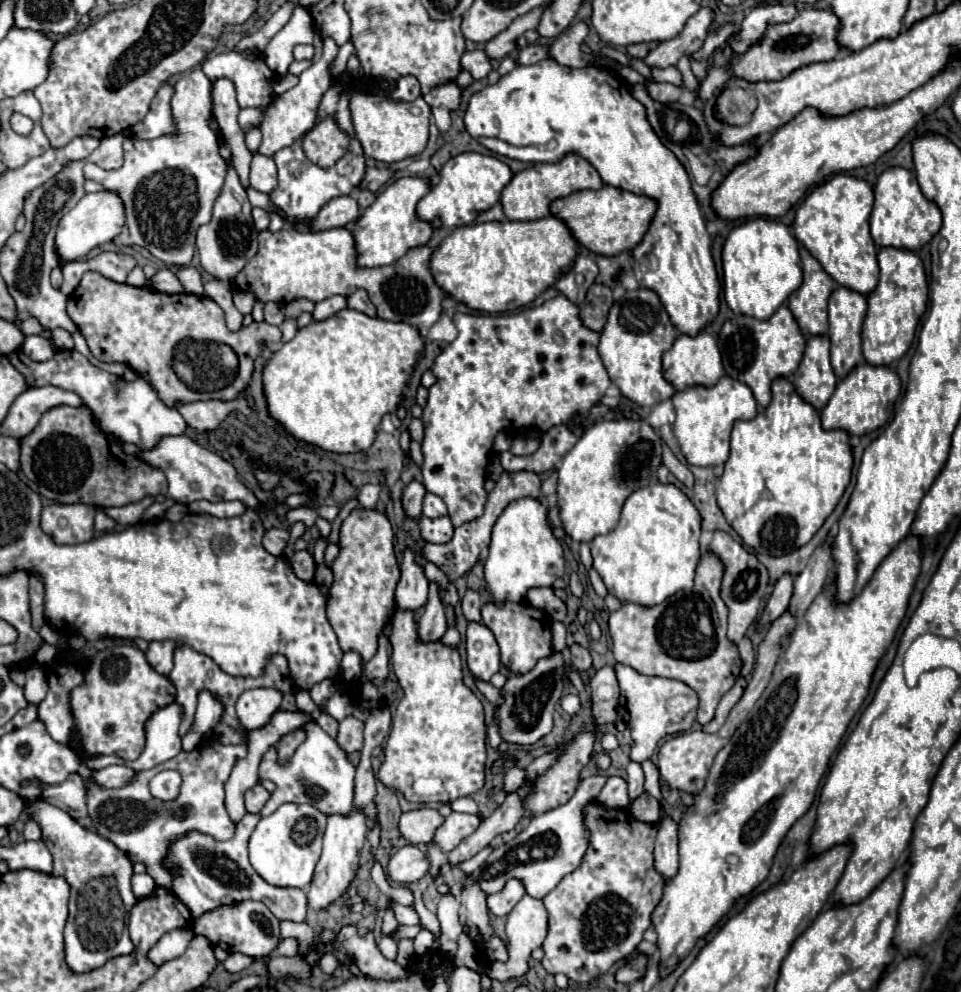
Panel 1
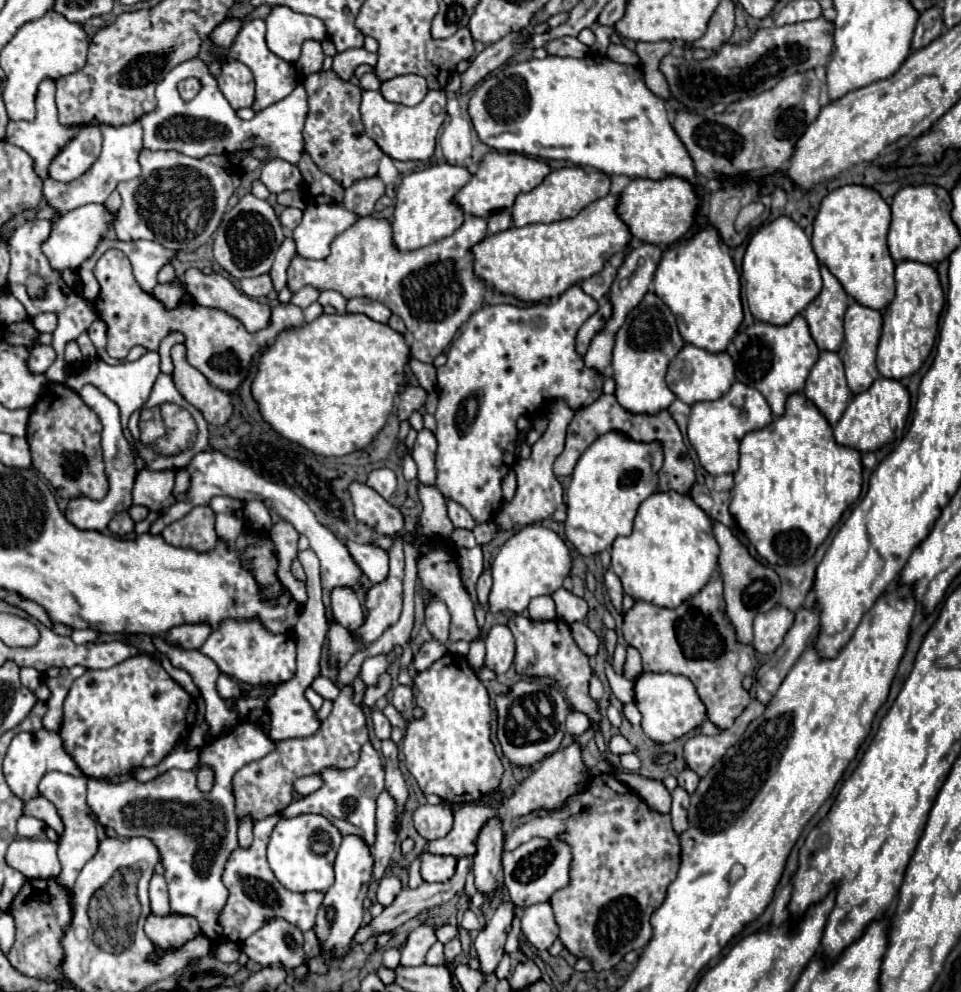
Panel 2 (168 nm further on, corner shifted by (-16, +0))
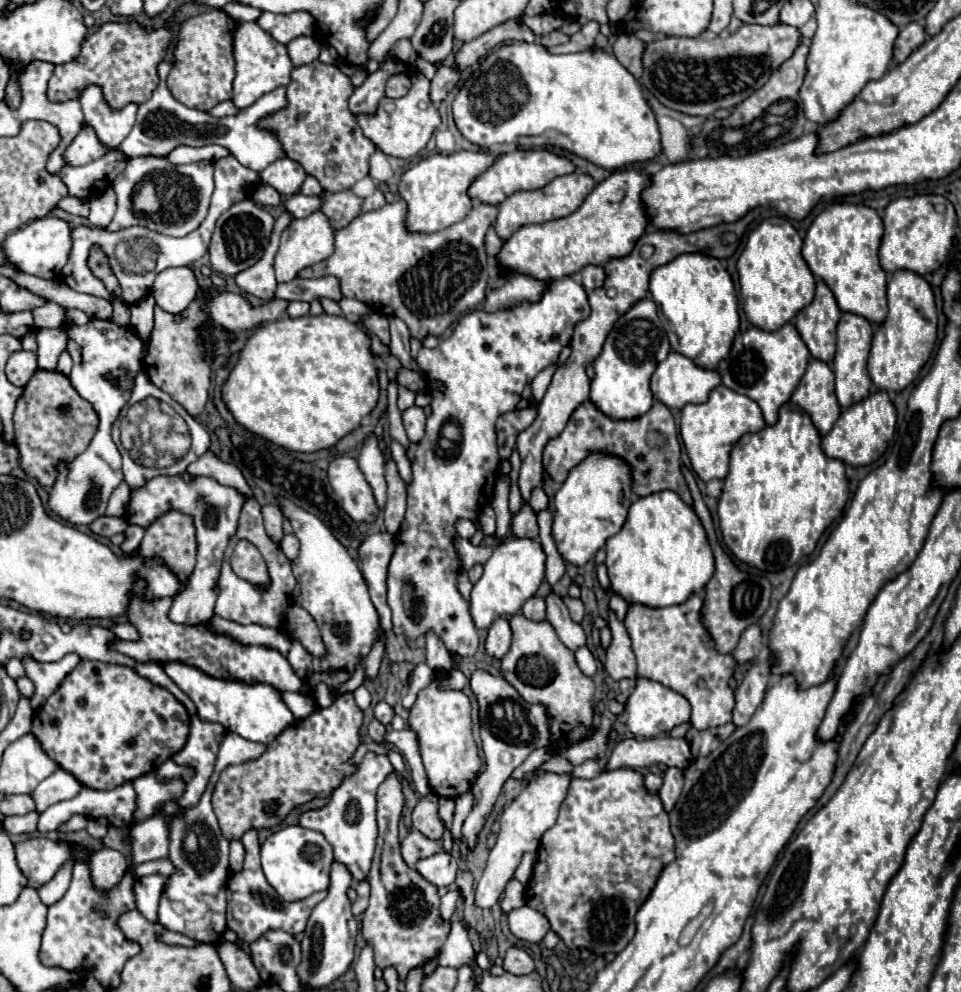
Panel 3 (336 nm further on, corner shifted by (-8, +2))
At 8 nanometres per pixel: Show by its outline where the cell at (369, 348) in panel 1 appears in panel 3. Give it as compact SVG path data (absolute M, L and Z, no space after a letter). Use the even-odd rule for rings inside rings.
M330 314L300 316L300 318L280 318L276 322L264 324L262 328L254 330L254 334L246 340L246 346L240 350L240 358L238 358L234 370L230 372L228 380L222 386L222 396L224 396L224 402L228 404L228 408L234 414L238 424L242 424L250 432L254 432L254 434L258 434L258 436L262 436L262 438L266 438L266 440L270 440L270 442L274 442L278 446L284 446L284 448L294 450L294 452L318 452L318 450L332 448L332 446L336 446L336 442L340 438L344 438L352 430L356 430L362 424L362 418L368 416L376 408L376 404L378 404L378 398L380 398L378 368L374 364L374 354L372 354L372 348L370 348L370 338L368 338L368 334L356 322L352 322L352 320L348 320L344 316L330 316Z

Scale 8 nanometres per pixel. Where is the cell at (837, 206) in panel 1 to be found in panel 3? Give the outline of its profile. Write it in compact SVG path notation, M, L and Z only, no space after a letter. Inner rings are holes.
M834 202L814 218L802 246L806 264L830 286L840 310L860 314L876 324L880 324L888 314L886 272L878 260L882 232L882 218L874 208L864 204Z

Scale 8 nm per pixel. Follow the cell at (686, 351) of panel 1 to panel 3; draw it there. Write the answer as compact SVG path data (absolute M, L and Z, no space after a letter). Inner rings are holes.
M670 352L668 358L664 362L658 364L656 372L652 374L652 384L650 390L654 394L654 398L658 398L660 402L664 402L668 408L684 408L686 404L700 404L708 400L708 394L720 384L720 374L718 370L700 370L700 366L696 366L696 362L692 362L690 358L684 358L682 354Z

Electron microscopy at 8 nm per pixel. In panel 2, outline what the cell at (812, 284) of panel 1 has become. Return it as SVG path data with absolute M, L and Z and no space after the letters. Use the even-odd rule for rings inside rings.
M822 266L822 280L824 280L824 288L820 296L808 304L802 316L810 326L810 334L816 346L820 350L838 352L844 342L842 320L850 304L850 298L826 266Z

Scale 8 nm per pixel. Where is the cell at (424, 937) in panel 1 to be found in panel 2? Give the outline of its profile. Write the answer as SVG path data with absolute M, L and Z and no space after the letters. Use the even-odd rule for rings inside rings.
M436 942L432 944L432 948L428 950L426 954L426 964L444 964L444 956L442 956L442 950L444 950L444 944L442 942Z

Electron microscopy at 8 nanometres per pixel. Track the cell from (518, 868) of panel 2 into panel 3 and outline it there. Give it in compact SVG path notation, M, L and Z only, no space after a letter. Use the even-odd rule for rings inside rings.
M528 852L524 854L524 858L520 860L520 866L514 870L514 878L526 886L528 878L532 878L532 866L536 866L536 852Z

